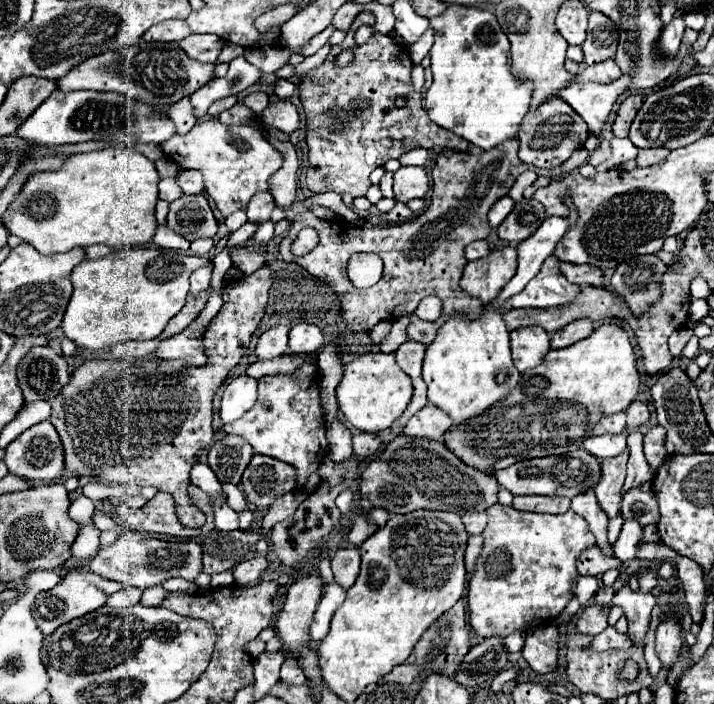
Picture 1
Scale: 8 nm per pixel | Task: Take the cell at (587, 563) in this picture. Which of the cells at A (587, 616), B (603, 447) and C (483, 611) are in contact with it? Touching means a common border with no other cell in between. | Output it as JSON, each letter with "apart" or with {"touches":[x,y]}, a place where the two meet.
{"A":"apart","B":"apart","C":{"touches":[579,556]}}

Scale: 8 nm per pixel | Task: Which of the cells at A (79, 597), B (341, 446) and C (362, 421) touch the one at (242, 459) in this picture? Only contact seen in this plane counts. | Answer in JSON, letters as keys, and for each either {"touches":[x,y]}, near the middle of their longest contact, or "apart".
{"A":"apart","B":"apart","C":"apart"}

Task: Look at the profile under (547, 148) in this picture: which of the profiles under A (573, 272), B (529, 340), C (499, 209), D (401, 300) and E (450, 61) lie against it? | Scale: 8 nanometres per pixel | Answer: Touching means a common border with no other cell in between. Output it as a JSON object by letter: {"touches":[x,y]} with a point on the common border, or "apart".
{"A":"apart","B":"apart","C":"apart","D":{"touches":[542,167]},"E":{"touches":[520,123]}}

